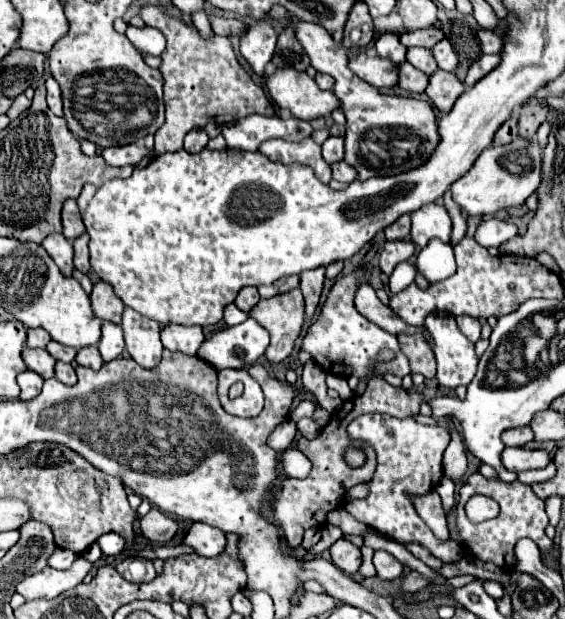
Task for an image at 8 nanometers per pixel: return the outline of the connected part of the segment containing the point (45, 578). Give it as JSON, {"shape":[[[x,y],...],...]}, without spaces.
{"shape":[[[82,557],[68,571],[58,571],[58,569],[46,567],[40,573],[28,575],[24,581],[20,581],[16,585],[16,591],[24,595],[26,600],[52,599],[52,597],[58,597],[62,591],[68,591],[68,589],[74,589],[76,585],[80,585],[90,569],[92,569],[92,563],[88,563]]]}

